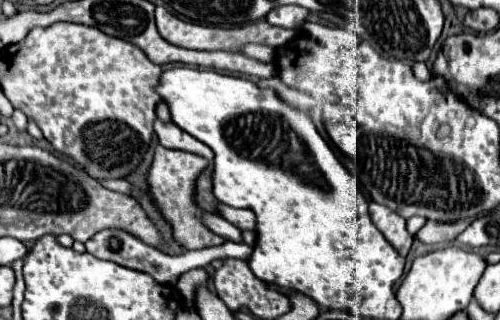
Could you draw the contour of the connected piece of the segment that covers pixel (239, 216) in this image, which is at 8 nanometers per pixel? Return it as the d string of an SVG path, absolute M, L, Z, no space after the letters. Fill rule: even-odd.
M216 203L216 211L226 221L230 221L232 225L236 225L238 229L248 229L248 231L254 231L256 229L256 217L248 209L236 209L236 207L228 207L224 203Z

